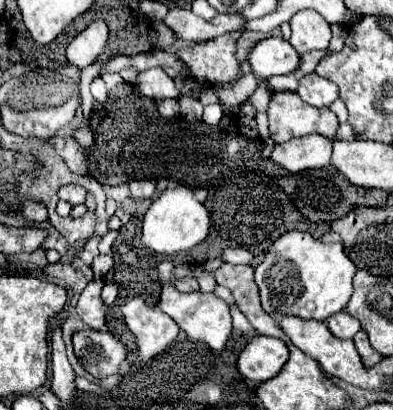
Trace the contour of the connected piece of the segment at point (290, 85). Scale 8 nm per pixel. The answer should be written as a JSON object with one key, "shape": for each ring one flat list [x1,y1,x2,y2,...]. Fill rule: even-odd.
{"shape":[[297,69,293,75,289,73,289,75,277,75,277,77,271,77,271,79,269,79,269,87,271,87,273,91,295,91,295,89,297,89,299,77,303,77,303,75,307,75,307,73,309,73,309,71]]}

